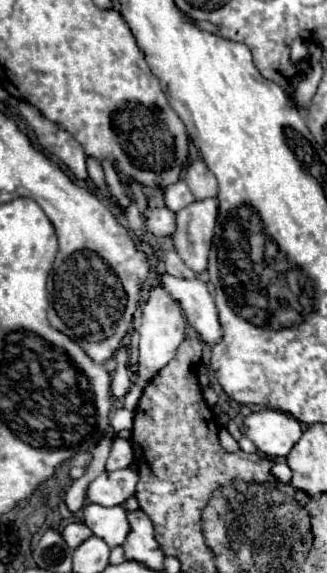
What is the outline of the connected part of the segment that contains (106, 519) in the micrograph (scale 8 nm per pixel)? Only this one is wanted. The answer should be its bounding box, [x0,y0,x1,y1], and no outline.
[84,504,130,548]

